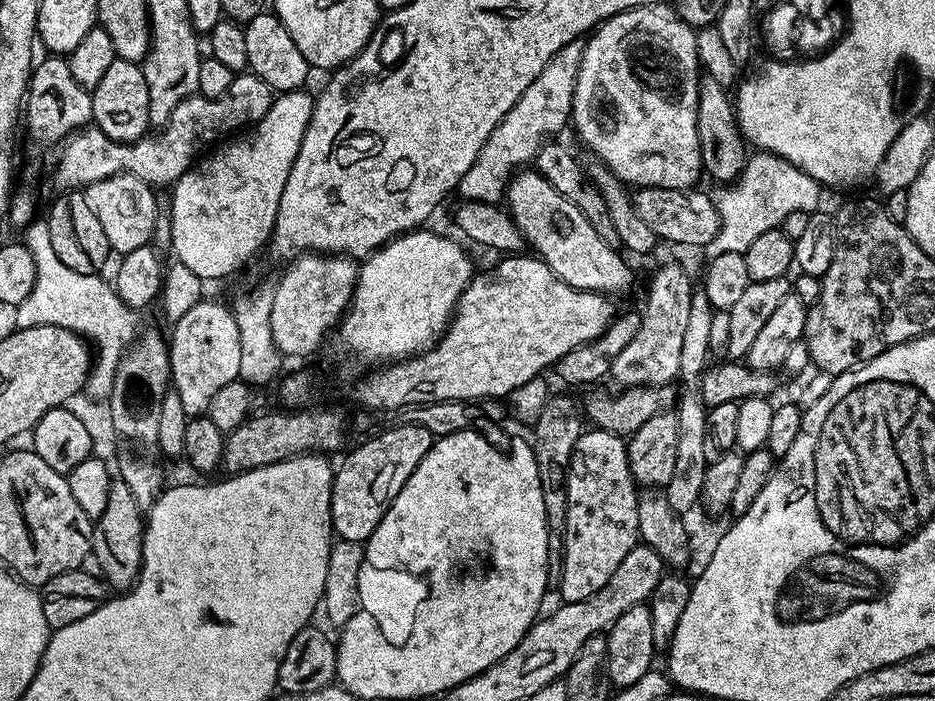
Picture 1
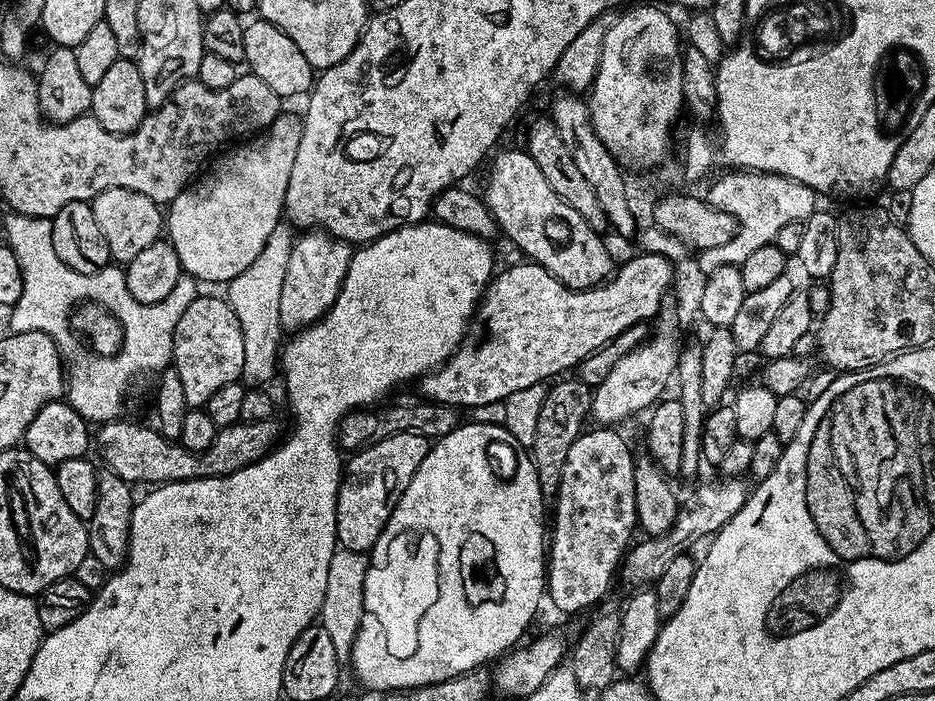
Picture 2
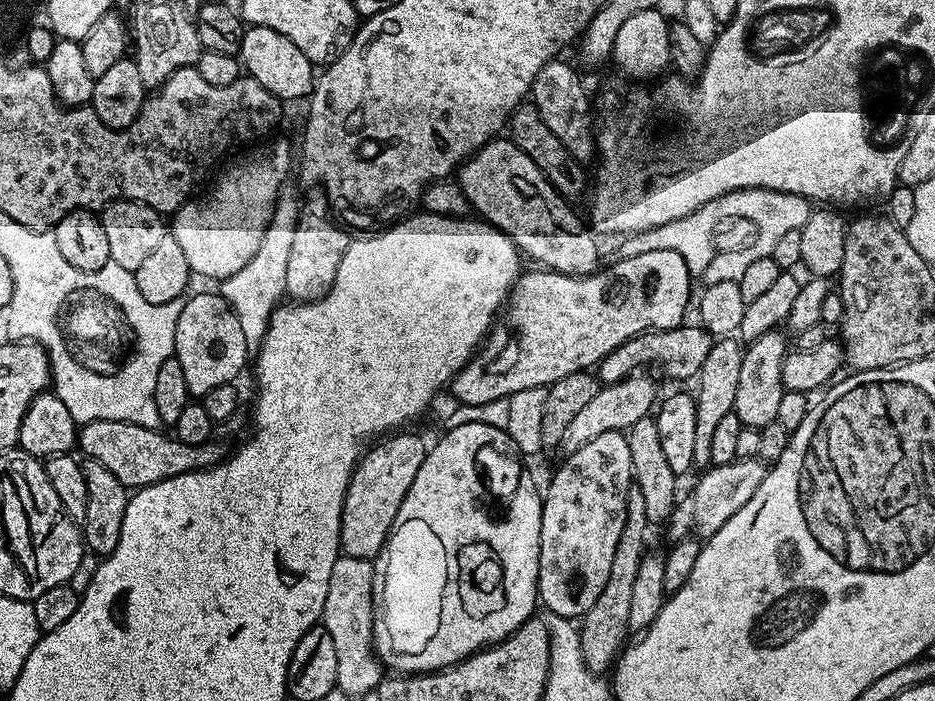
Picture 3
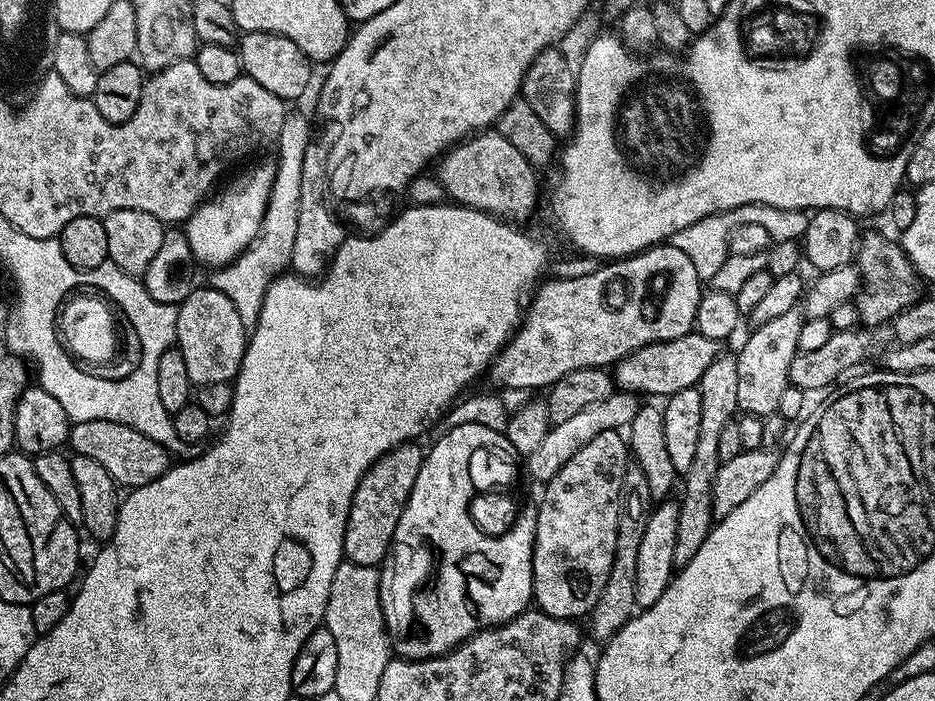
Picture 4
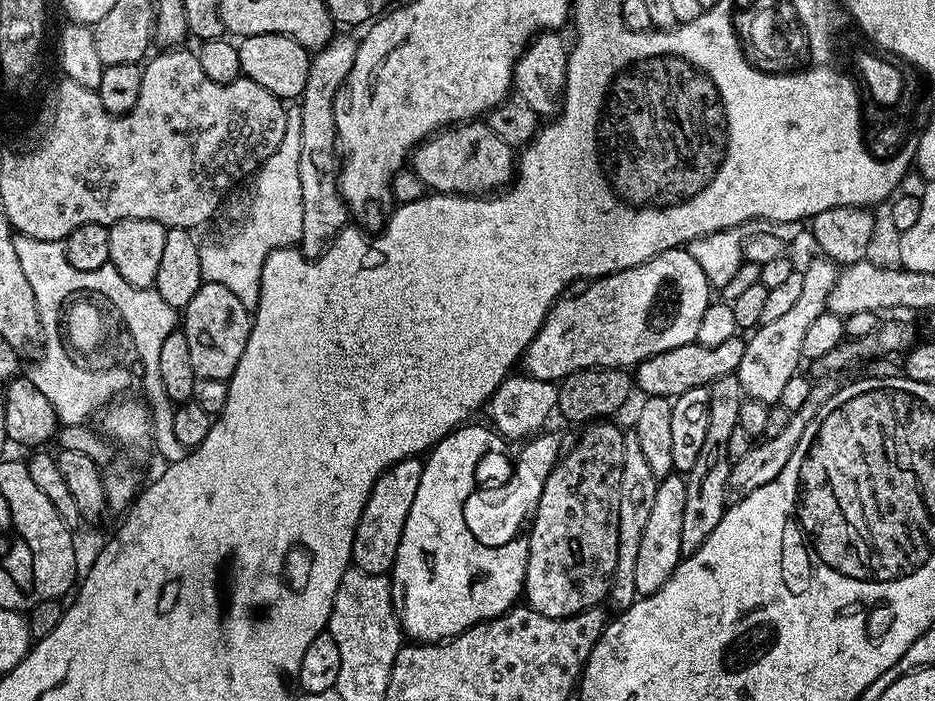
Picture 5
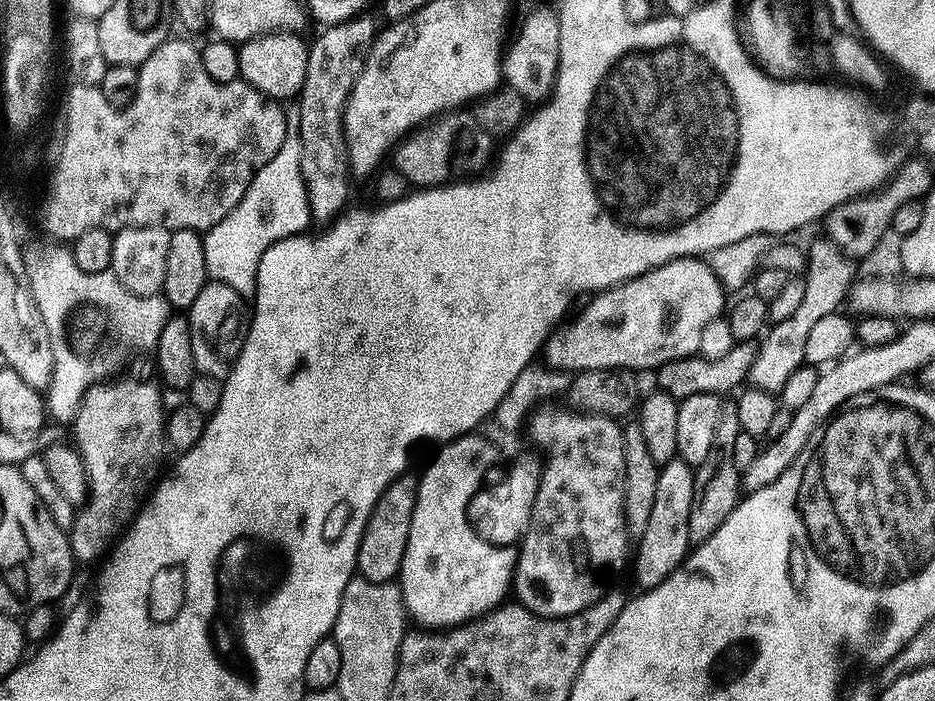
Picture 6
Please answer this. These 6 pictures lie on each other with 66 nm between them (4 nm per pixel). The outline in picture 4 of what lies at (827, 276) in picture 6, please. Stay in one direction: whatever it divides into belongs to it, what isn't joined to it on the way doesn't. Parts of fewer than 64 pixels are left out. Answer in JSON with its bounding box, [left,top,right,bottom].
[735,307,805,417]

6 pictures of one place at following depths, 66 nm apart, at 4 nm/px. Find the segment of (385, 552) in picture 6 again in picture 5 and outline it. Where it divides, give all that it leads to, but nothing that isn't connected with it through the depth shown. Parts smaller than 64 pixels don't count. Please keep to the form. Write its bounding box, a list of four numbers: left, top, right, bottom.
[351,456,424,575]

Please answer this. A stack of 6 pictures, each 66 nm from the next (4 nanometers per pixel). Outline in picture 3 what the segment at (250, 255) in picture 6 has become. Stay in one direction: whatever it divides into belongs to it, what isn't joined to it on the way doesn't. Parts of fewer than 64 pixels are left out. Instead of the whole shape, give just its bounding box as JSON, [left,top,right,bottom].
[218,186,301,353]

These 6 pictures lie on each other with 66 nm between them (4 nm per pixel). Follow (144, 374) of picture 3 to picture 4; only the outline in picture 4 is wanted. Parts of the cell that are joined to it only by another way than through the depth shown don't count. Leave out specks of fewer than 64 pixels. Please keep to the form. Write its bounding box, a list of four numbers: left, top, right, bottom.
[34,304,190,457]

